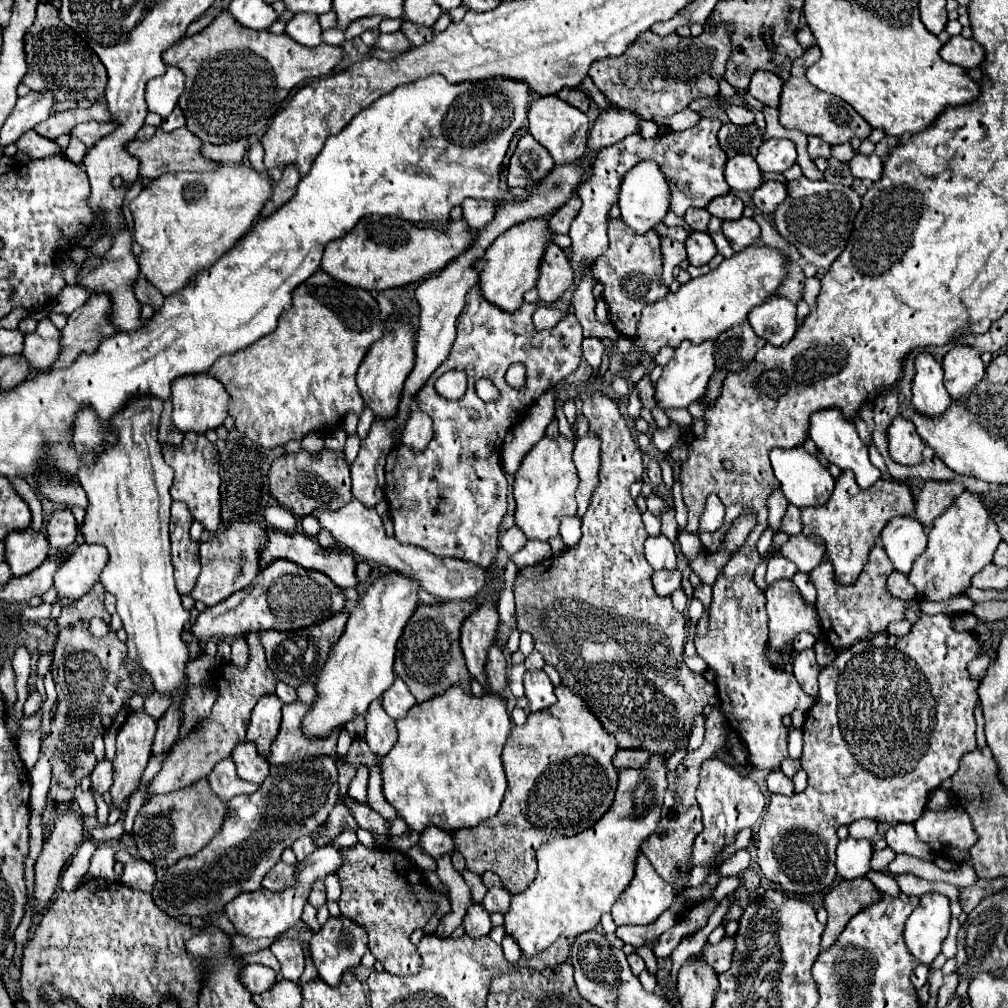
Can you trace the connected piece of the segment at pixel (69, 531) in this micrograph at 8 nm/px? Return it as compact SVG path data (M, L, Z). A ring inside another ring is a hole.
M61 508L51 514L47 522L47 536L49 536L53 552L63 552L75 542L77 522L69 508Z

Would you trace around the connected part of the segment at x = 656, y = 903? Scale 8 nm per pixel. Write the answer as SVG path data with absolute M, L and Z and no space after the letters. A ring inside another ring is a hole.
M639 854L637 864L635 864L635 876L633 876L631 884L623 890L623 894L617 898L617 902L613 904L611 916L613 916L617 926L623 926L623 924L651 924L673 904L673 900L675 900L673 886L669 882L665 882L655 872L651 862L643 854Z

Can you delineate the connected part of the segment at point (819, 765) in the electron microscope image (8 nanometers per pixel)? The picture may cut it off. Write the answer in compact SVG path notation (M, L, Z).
M921 614L919 620L913 624L911 632L907 636L889 636L889 634L879 634L871 640L861 640L837 654L837 658L825 666L819 674L819 696L815 706L805 714L805 724L803 724L803 756L801 756L801 768L809 776L809 786L805 792L797 796L775 796L775 812L765 812L761 826L759 826L759 866L761 872L781 886L785 892L793 894L813 894L829 888L835 882L835 848L837 848L837 826L841 824L851 824L861 818L871 818L877 822L915 822L921 814L923 808L927 806L929 794L941 786L943 780L951 778L959 770L961 758L971 752L975 744L975 704L977 704L977 688L979 680L973 678L967 670L967 664L983 654L983 644L977 640L973 632L959 632L953 628L953 618L947 614Z

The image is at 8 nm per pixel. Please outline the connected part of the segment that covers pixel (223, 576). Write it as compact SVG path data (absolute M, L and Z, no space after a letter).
M233 522L231 526L219 530L217 536L213 536L211 540L201 542L199 547L201 573L195 588L187 596L203 602L205 606L215 606L221 600L229 598L233 592L249 586L259 572L259 558L261 550L267 546L267 540L269 540L267 530L259 522Z

